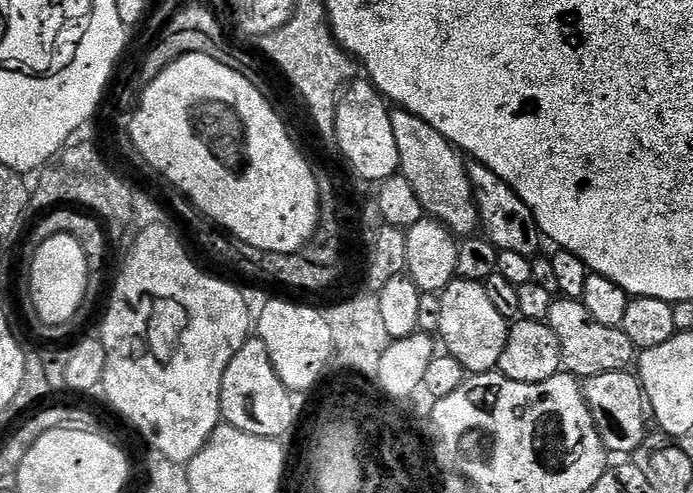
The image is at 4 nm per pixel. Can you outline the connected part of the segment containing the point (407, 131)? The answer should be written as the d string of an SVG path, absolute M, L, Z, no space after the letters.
M393 107L391 113L390 123L401 158L399 175L404 176L410 186L414 186L418 202L422 202L425 213L431 219L443 224L457 237L471 237L477 231L480 214L465 159L447 138L434 130L434 126L422 122L422 118L410 114L404 108Z

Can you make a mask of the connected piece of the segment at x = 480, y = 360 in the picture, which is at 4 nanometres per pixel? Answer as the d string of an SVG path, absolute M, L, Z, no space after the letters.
M457 278L448 283L440 296L442 322L438 333L444 339L447 355L462 362L465 373L494 372L500 367L502 350L506 350L509 321L498 314L497 307L490 302L490 295L483 283Z

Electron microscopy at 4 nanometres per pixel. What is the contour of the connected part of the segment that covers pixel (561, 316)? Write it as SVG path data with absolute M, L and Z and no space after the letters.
M553 299L546 322L554 330L554 338L558 338L563 371L577 378L627 372L637 359L638 349L623 330L598 322L581 299Z

